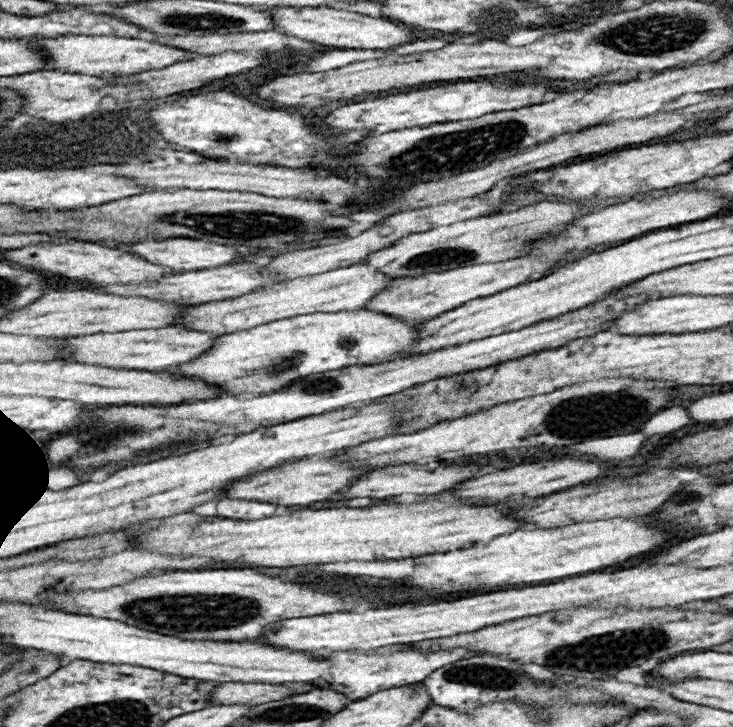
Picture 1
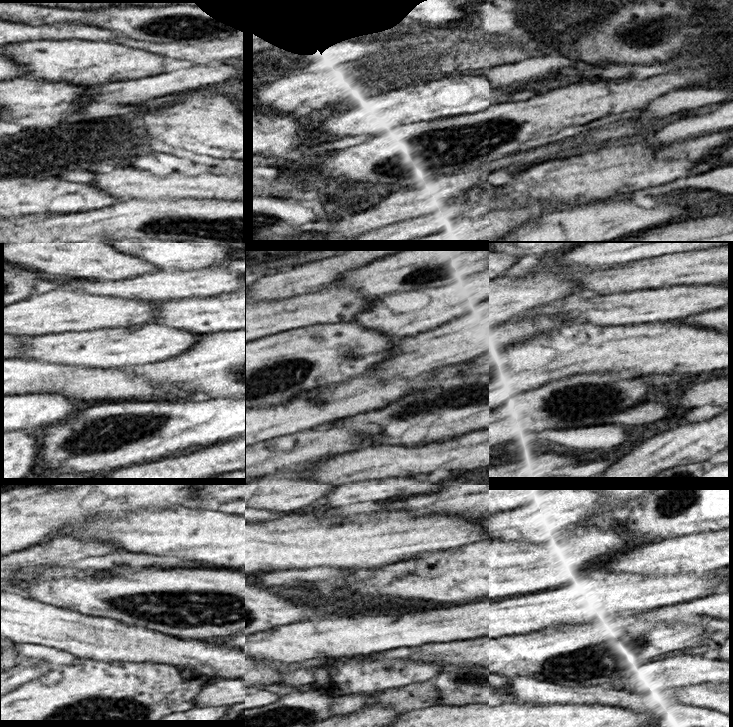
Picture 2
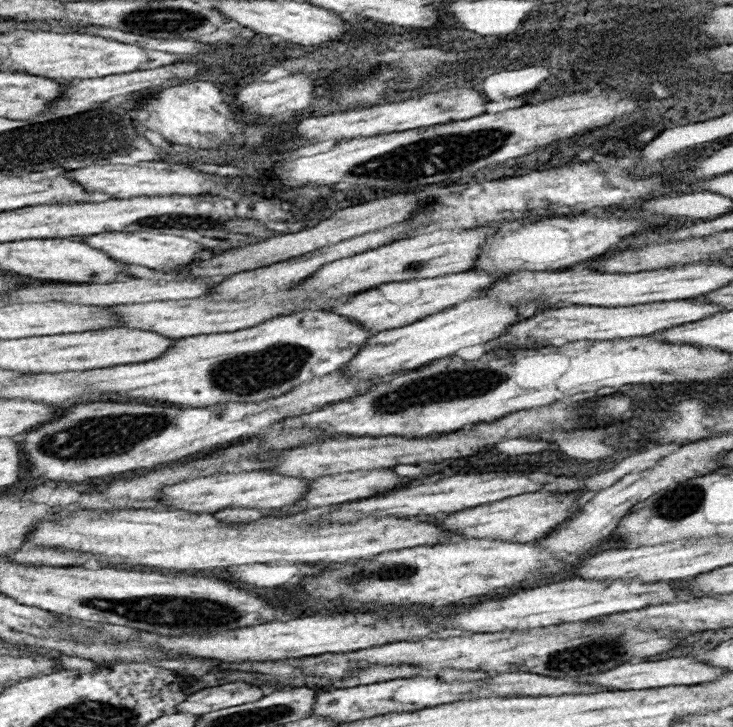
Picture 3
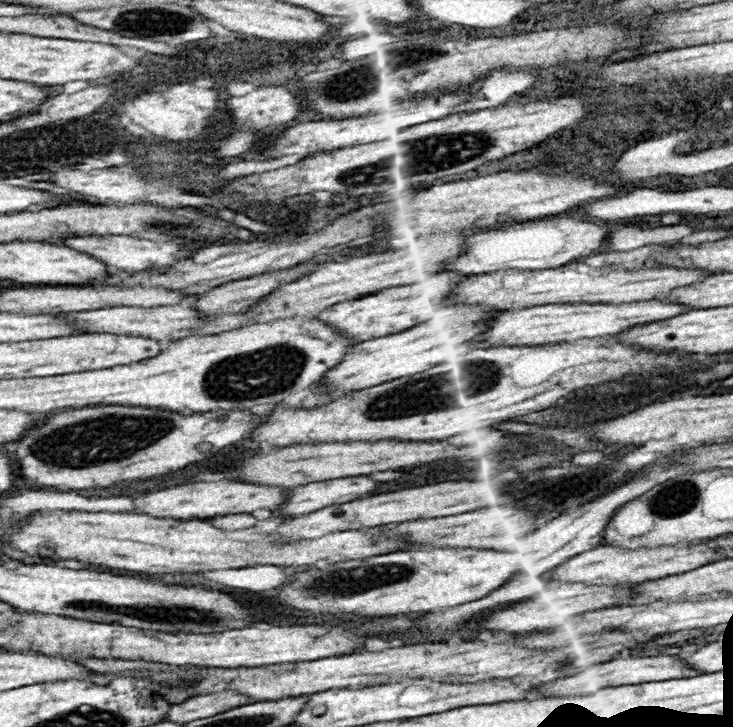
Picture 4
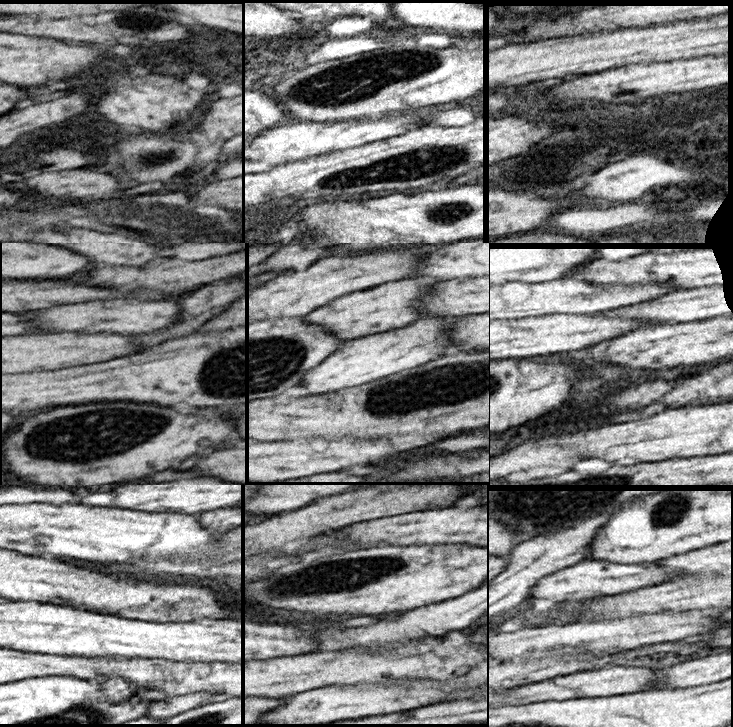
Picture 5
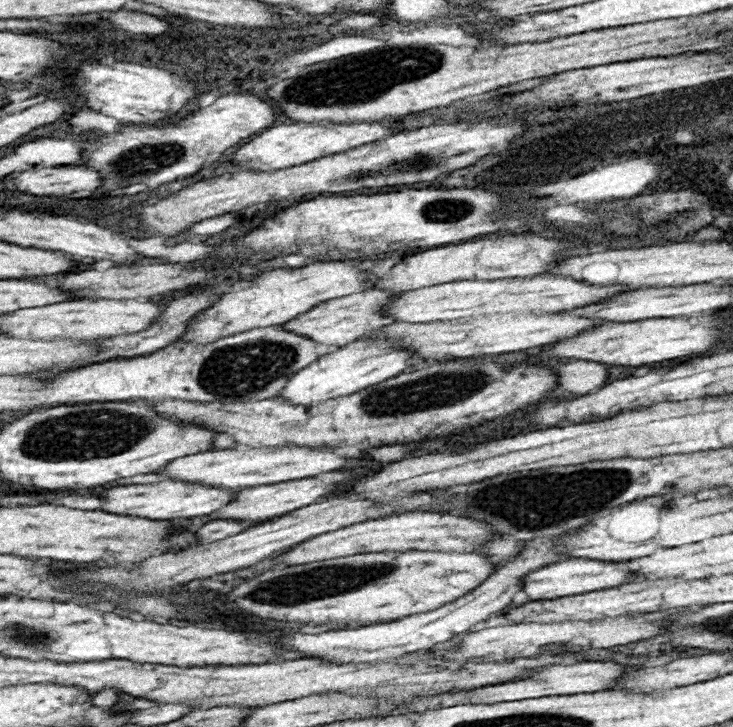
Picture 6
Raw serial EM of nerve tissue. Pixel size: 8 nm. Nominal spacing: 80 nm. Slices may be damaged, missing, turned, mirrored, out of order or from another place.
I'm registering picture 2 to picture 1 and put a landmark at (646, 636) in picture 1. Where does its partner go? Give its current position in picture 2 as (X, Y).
(638, 637)

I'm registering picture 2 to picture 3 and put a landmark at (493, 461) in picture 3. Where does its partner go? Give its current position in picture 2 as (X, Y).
(490, 457)

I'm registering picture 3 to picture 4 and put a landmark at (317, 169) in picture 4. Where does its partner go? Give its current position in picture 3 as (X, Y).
(316, 165)

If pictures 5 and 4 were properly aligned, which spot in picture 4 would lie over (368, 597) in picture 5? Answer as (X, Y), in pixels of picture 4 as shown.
(371, 604)

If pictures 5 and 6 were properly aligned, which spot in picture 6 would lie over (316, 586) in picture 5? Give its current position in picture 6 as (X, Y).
(318, 589)

